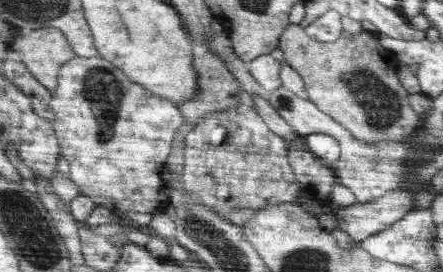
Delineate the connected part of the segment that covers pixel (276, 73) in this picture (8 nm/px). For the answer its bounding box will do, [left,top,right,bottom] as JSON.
[247,49,281,93]

